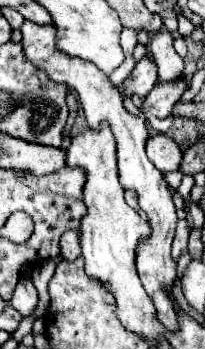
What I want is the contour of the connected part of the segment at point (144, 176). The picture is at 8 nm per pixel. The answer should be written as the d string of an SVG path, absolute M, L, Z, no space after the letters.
M24 20L20 32L22 32L24 58L28 58L38 70L44 70L48 74L48 78L52 78L52 82L66 84L68 88L78 92L80 104L86 112L88 126L92 130L98 130L98 126L102 122L106 122L112 128L112 134L118 144L120 184L124 188L132 188L138 192L138 204L146 212L148 224L152 230L152 234L148 238L144 238L144 242L140 242L140 246L136 248L136 268L140 274L142 286L144 286L146 294L152 298L152 302L156 306L156 316L160 318L164 328L168 332L178 330L178 312L174 306L174 292L172 292L174 282L178 278L178 272L176 272L176 262L170 256L170 244L174 238L174 228L176 228L178 218L176 218L176 208L172 202L172 192L168 190L164 176L156 170L156 166L150 162L150 158L146 156L146 150L144 150L146 140L148 140L148 132L144 126L146 116L144 114L140 114L140 116L128 114L122 104L122 96L116 92L116 88L108 80L108 76L102 70L98 70L94 64L84 62L80 58L66 56L64 52L56 50L54 26L36 26L34 22Z

